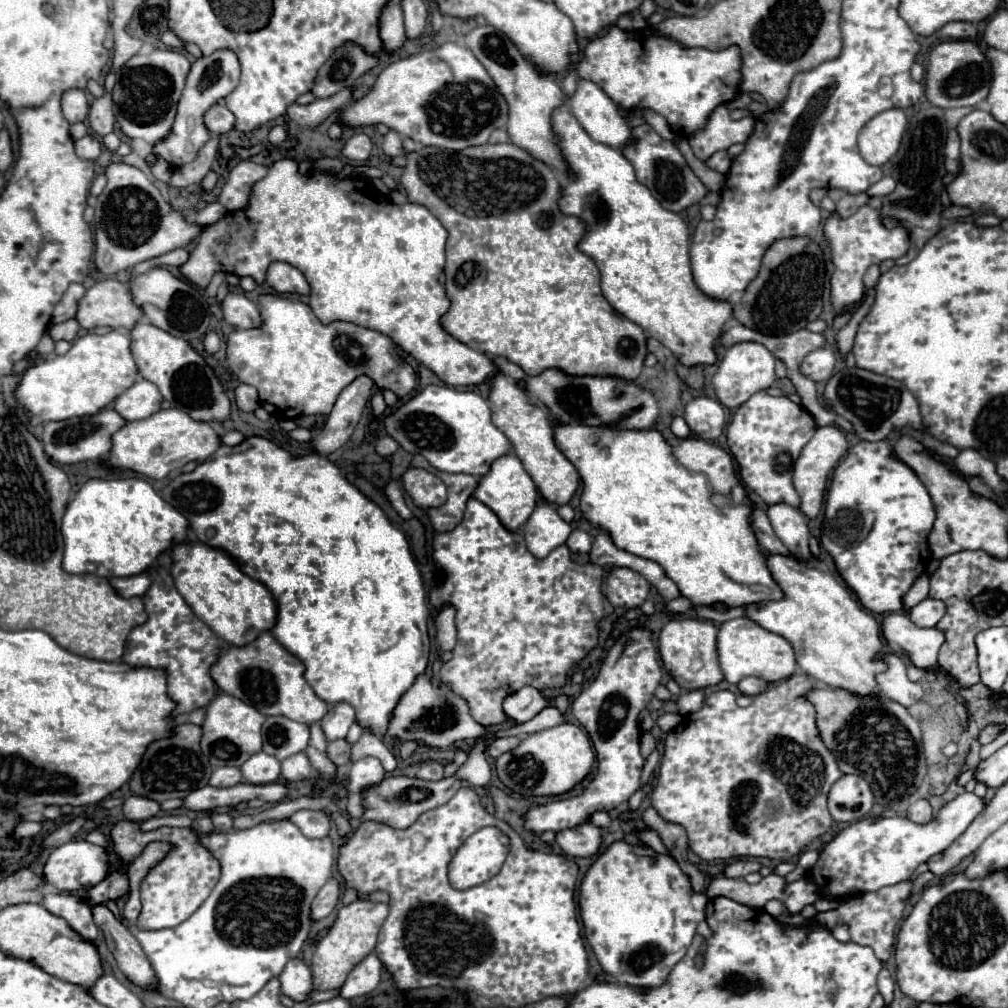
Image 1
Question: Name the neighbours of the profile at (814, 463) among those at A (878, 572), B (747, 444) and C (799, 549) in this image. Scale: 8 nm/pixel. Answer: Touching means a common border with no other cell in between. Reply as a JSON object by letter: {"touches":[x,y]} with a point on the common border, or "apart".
{"A":{"touches":[838,462]},"B":{"touches":[793,467]},"C":{"touches":[802,513]}}

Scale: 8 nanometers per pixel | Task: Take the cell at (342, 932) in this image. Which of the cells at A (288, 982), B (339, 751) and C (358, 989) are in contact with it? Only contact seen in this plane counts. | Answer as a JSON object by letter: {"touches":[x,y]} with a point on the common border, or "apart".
{"A":{"touches":[311,976]},"B":"apart","C":{"touches":[354,967]}}

